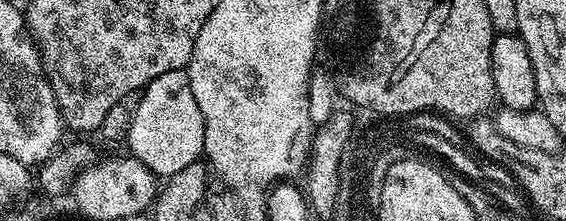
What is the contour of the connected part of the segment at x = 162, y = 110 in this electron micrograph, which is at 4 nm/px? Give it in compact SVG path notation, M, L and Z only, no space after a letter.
M185 69L160 74L143 89L126 144L130 146L131 155L160 178L173 176L178 170L201 159L205 144L205 120L190 89Z

